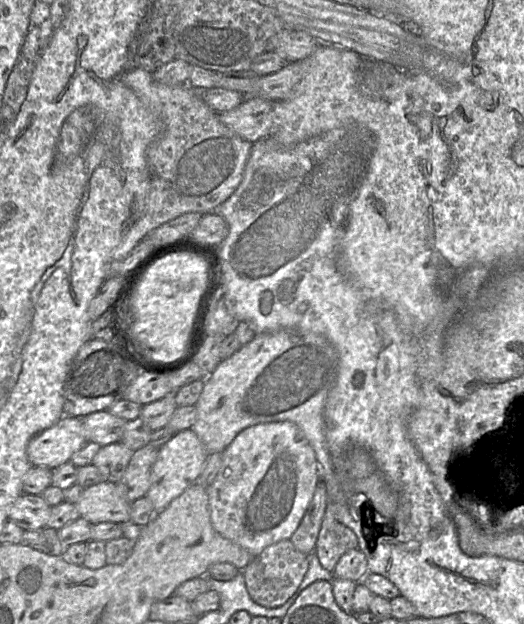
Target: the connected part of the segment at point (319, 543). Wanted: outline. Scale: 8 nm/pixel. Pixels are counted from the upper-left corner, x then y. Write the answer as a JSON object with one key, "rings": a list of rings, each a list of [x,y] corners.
{"rings":[[[323,520],[317,537],[314,553],[321,566],[334,573],[342,555],[358,547],[354,532],[337,520]]]}

